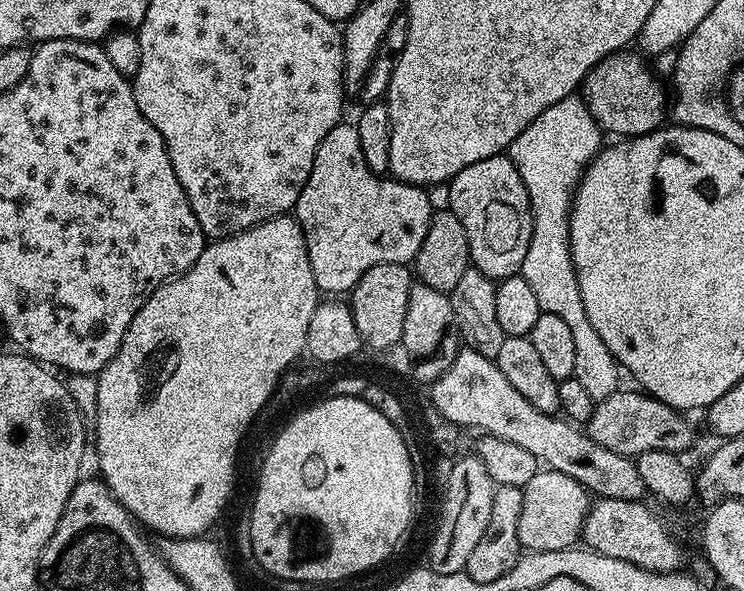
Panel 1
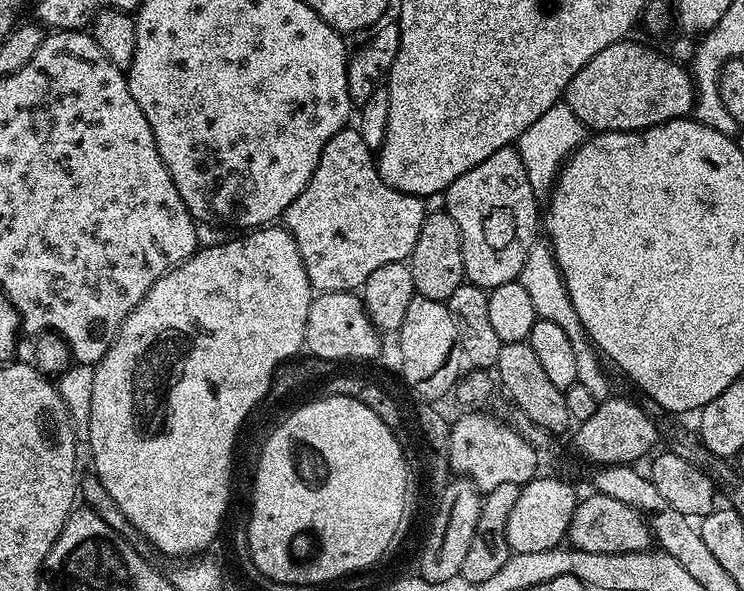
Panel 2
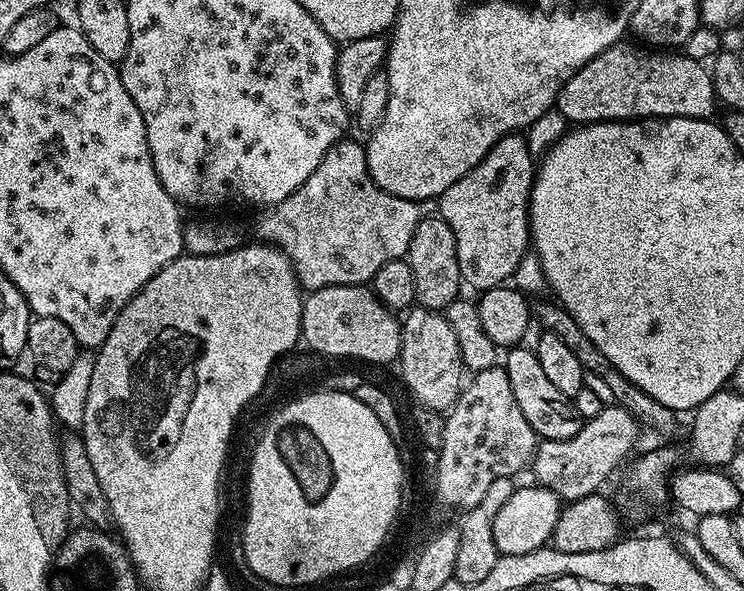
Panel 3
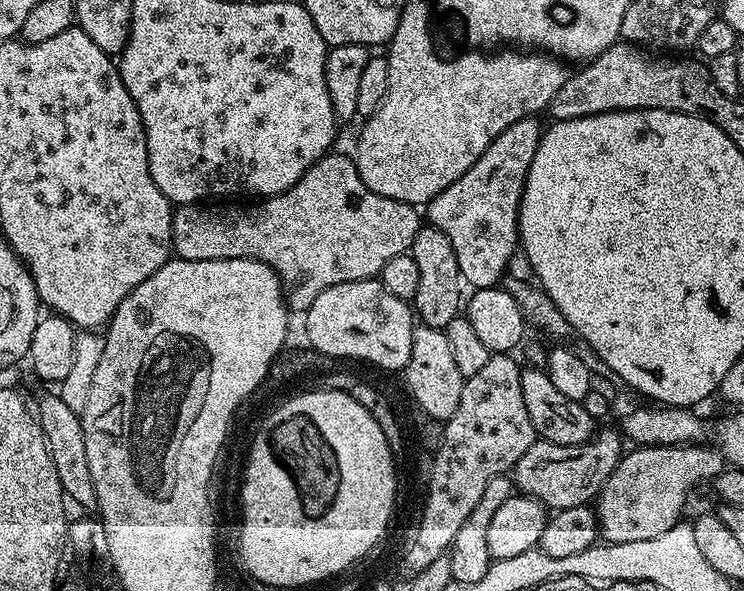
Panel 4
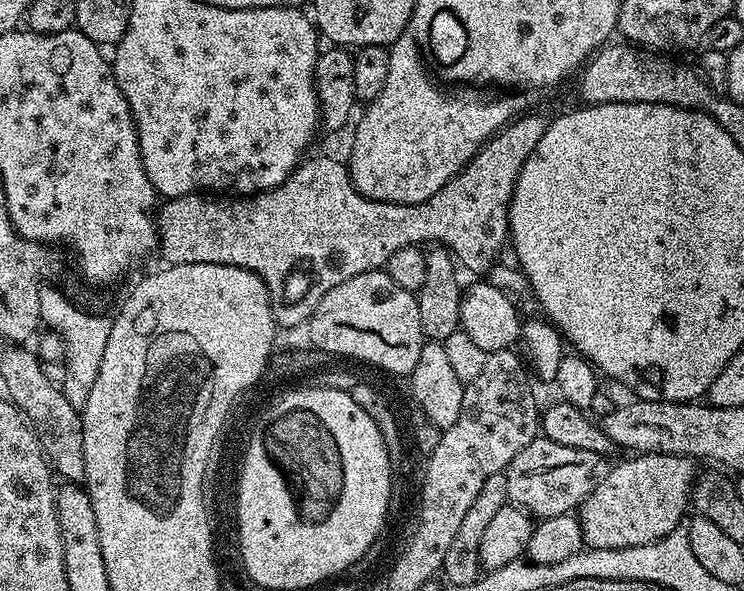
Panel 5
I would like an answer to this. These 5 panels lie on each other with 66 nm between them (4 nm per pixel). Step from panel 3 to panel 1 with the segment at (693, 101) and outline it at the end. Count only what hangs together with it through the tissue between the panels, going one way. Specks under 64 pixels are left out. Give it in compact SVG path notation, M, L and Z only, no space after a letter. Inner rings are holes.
M621 50L611 52L588 71L582 96L605 133L613 132L616 138L631 138L652 132L665 123L670 112L670 96L667 91L664 93L664 84L643 55Z

